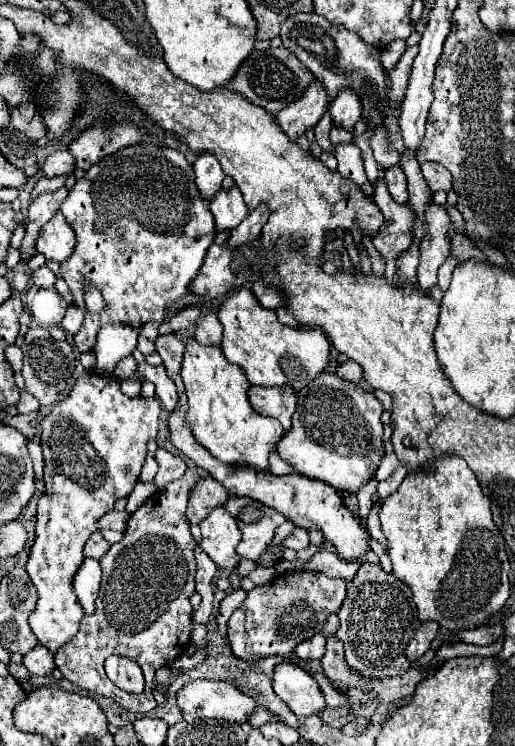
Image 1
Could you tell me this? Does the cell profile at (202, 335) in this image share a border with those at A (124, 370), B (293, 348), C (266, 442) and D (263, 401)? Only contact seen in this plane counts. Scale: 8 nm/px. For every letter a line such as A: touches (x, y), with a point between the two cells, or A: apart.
A: apart
B: touches (222, 326)
C: touches (204, 344)
D: apart

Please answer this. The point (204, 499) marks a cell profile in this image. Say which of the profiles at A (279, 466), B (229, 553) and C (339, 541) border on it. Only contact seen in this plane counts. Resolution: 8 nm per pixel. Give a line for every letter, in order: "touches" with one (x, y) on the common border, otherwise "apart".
A: apart
B: touches (209, 513)
C: touches (219, 482)

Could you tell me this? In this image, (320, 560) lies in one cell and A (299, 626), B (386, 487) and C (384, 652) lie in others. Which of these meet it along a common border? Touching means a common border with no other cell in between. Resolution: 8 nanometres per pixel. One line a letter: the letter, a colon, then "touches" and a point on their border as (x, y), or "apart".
A: touches (315, 572)
B: apart
C: touches (356, 572)

